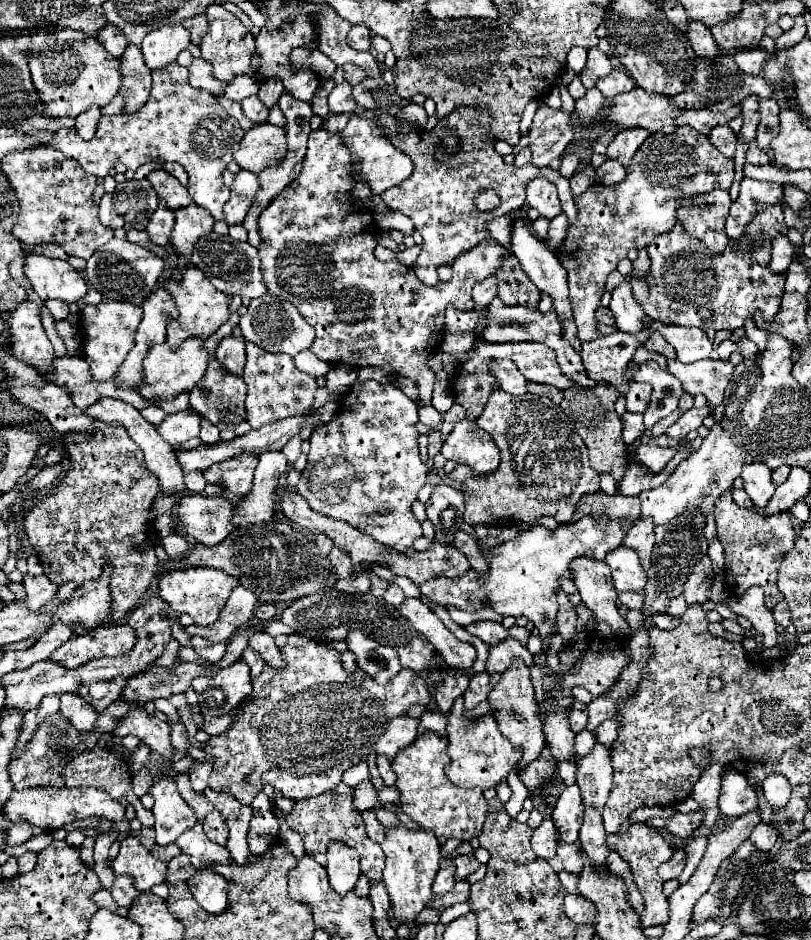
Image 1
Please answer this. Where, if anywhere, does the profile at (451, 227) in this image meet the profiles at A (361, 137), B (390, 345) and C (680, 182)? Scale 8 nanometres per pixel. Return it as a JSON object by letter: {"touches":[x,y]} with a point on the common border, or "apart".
{"A":{"touches":[401,152]},"B":{"touches":[469,249]},"C":{"touches":[576,210]}}

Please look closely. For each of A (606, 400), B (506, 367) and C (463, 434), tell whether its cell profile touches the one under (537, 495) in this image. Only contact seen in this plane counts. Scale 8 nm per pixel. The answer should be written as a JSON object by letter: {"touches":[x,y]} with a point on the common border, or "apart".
{"A":{"touches":[581,439]},"B":{"touches":[514,394]},"C":{"touches":[495,444]}}

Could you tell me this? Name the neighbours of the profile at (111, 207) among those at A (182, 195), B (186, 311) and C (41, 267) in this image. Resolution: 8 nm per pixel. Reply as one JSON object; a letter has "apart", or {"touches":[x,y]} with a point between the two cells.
{"A":{"touches":[153,188]},"B":"apart","C":"apart"}

